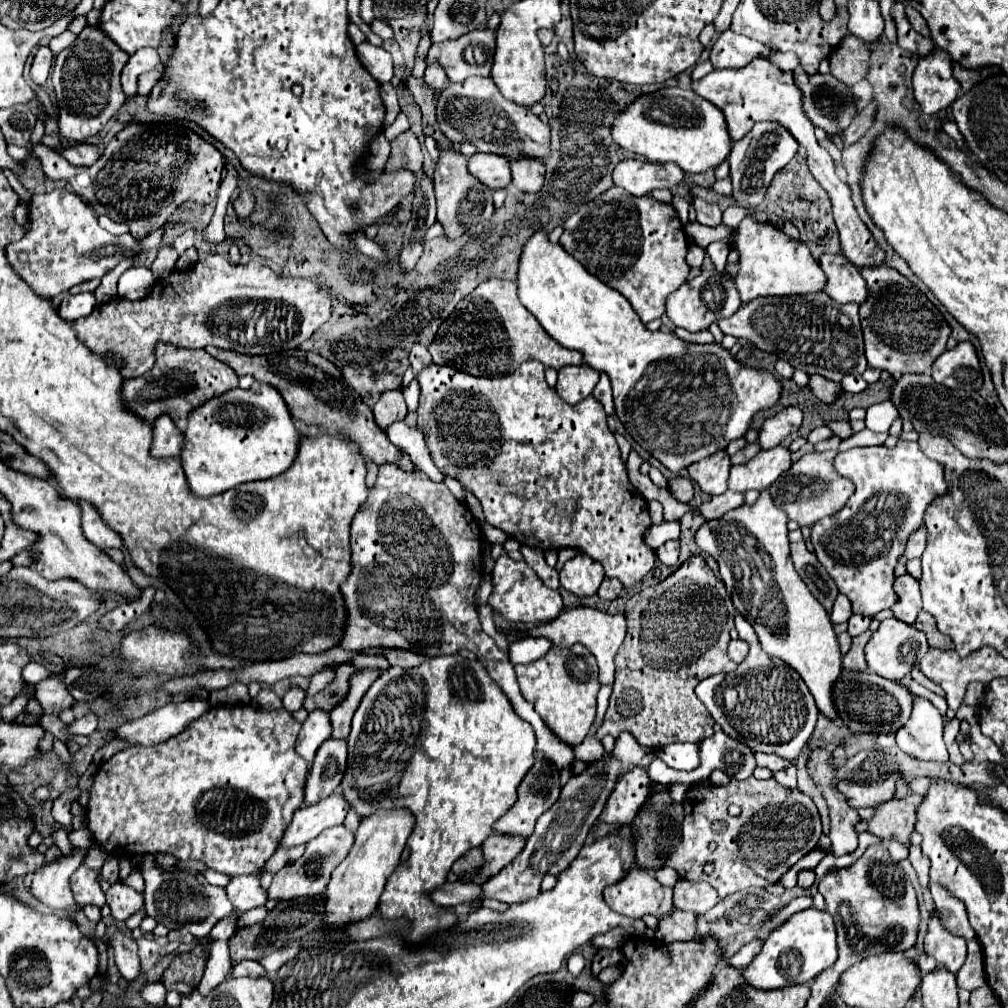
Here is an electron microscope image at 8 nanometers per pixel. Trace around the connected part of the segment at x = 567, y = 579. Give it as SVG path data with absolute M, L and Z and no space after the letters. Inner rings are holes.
M575 555L561 569L561 585L577 597L595 595L603 579L603 565L587 555Z

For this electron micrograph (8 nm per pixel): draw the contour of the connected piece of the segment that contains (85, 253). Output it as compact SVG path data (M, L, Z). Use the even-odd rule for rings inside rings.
M55 189L51 193L39 193L29 203L29 227L21 241L9 243L5 255L15 273L39 295L53 299L55 295L89 281L103 277L123 259L159 247L161 231L153 231L145 241L137 241L131 235L111 235L99 227L95 213L79 195L69 189Z

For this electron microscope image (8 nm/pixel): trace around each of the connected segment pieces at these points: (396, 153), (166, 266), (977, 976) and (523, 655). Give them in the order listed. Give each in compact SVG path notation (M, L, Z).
M405 131L391 141L391 157L387 159L385 171L393 173L399 169L407 171L421 171L423 169L423 153L415 133Z
M165 245L165 247L159 249L151 270L157 277L167 277L175 269L177 257L179 257L179 253L175 251L175 247L173 245Z
M979 939L969 941L969 951L967 951L967 961L957 973L957 985L965 987L969 991L975 991L983 985L987 985L987 975L983 969L983 951Z
M525 637L521 641L515 641L509 649L509 659L513 665L517 663L531 663L535 659L541 659L549 653L553 643L545 637Z

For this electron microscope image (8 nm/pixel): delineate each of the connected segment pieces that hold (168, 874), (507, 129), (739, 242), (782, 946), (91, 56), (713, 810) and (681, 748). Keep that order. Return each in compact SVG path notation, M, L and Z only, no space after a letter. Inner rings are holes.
M145 855L141 859L141 873L145 877L143 909L147 911L147 915L155 917L167 929L189 931L197 939L205 939L217 921L235 911L235 905L229 901L225 889L209 885L197 871L181 871L181 869L163 871L161 867L155 865L155 859L151 855Z
M469 77L461 83L451 83L437 99L437 121L441 131L455 143L473 143L477 151L505 155L509 159L535 157L547 161L551 151L551 127L543 123L531 109L505 99L491 77Z
M741 221L737 231L733 233L731 247L739 251L739 273L735 277L737 291L743 303L749 303L757 297L773 297L773 295L803 295L823 291L825 275L817 259L809 253L807 245L791 239L783 233L783 229L773 227L773 223L759 221Z
M805 909L791 915L781 927L765 939L761 953L755 961L743 971L747 981L759 989L777 989L787 985L809 983L823 969L831 967L837 961L837 933L835 923L827 911Z
M89 25L67 49L57 55L51 79L59 107L59 131L65 139L83 143L97 135L111 121L111 117L117 115L125 103L119 75L127 59L129 55L125 51L119 51L119 47L115 47L109 39L103 39L103 35Z
M773 777L767 781L731 779L723 787L695 783L683 799L683 811L683 839L665 865L675 869L681 879L711 883L721 899L747 887L777 883L789 867L815 849L821 837L821 819L811 797L797 789L787 791ZM729 805L739 805L741 815L731 817Z
M671 743L659 749L659 757L673 769L692 771L700 764L697 743Z

